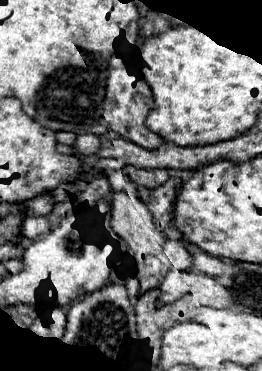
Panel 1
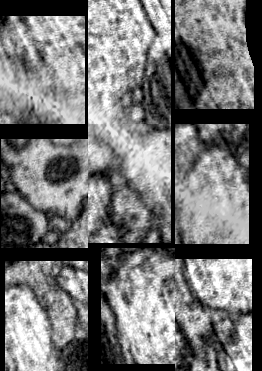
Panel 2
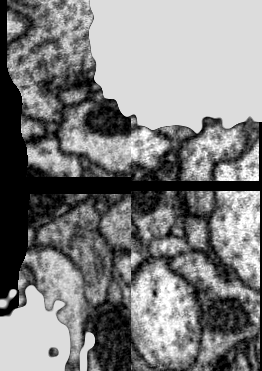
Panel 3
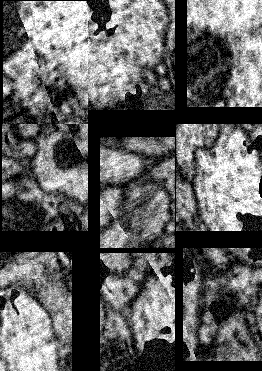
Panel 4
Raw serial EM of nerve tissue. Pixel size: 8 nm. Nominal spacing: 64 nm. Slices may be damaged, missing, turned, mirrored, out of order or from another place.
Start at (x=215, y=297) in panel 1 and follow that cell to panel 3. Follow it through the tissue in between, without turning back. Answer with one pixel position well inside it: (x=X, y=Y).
(x=76, y=234)

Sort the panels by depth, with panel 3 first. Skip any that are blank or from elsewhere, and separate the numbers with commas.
3, 4, 2, 1

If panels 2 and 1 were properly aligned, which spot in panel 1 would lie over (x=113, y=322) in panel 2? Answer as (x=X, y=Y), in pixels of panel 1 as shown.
(x=236, y=257)

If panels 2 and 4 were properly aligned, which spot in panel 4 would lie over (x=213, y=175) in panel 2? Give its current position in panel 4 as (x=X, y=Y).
(x=231, y=146)

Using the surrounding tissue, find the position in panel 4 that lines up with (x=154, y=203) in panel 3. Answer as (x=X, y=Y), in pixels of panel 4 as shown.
(x=148, y=206)

